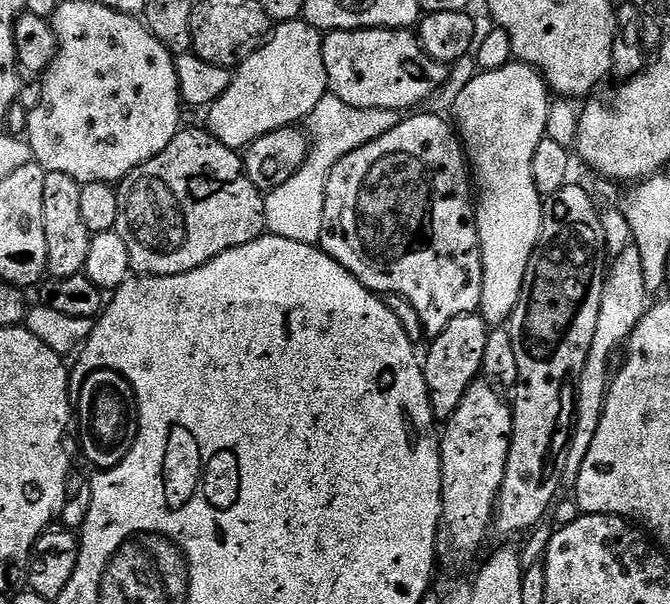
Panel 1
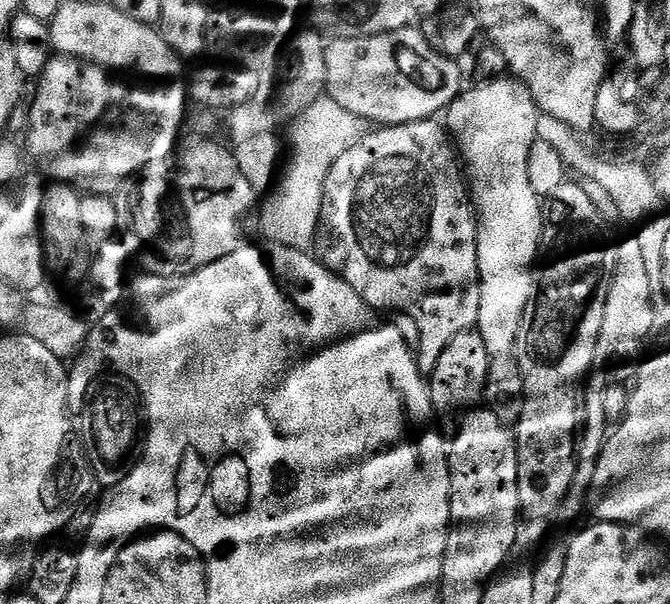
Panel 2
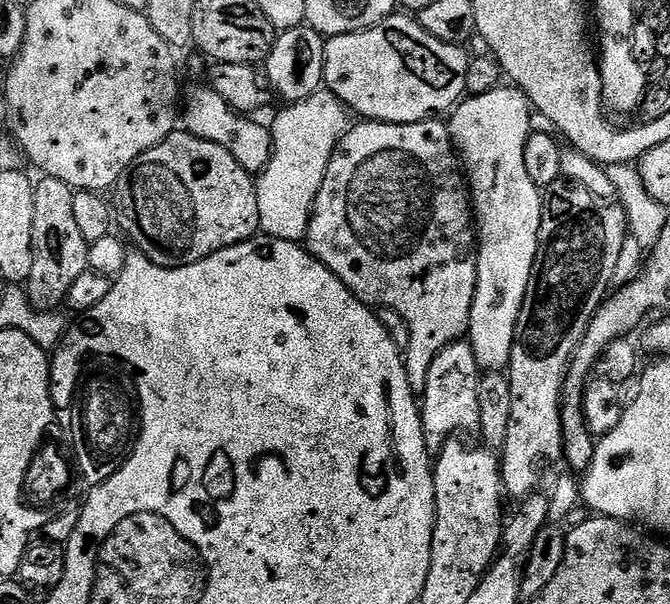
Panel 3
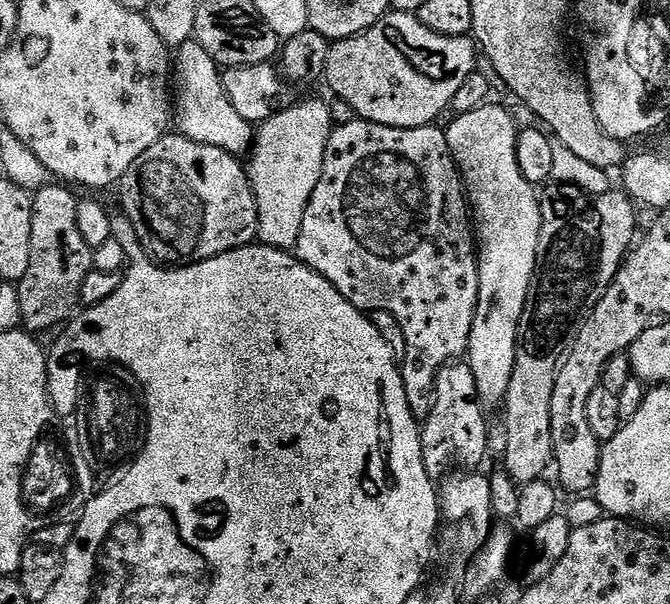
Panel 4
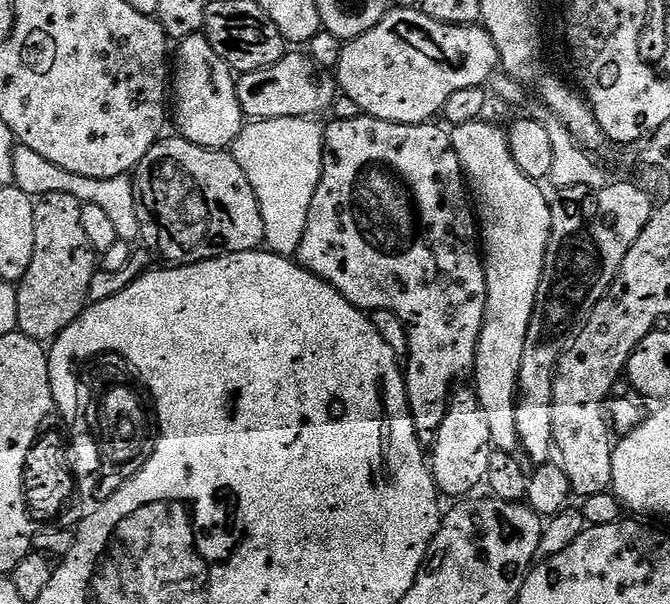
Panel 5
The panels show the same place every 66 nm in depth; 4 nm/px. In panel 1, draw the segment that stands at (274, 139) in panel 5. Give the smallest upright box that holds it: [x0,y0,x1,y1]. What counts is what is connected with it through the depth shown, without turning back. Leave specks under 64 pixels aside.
[264,96,401,245]

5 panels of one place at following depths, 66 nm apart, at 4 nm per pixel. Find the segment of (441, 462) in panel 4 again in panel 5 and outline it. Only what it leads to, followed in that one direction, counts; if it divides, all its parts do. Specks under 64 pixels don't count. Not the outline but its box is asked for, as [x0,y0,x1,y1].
[430,387,494,498]

